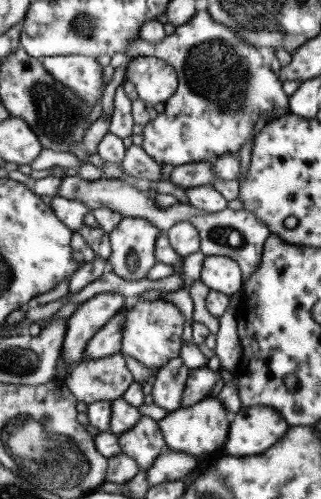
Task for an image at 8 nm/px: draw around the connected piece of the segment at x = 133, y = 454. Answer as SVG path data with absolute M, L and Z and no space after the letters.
M140 416L131 428L117 436L120 453L131 457L139 471L145 471L165 450L157 420Z

